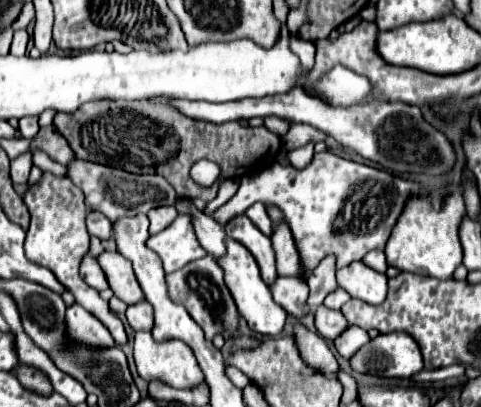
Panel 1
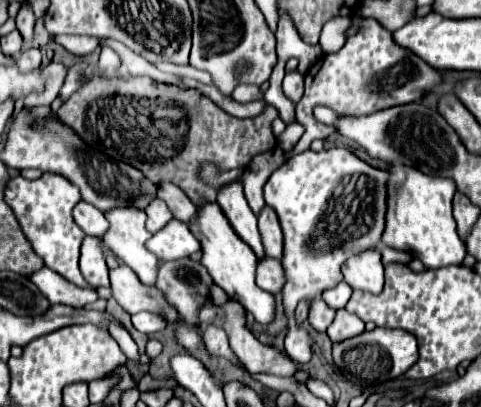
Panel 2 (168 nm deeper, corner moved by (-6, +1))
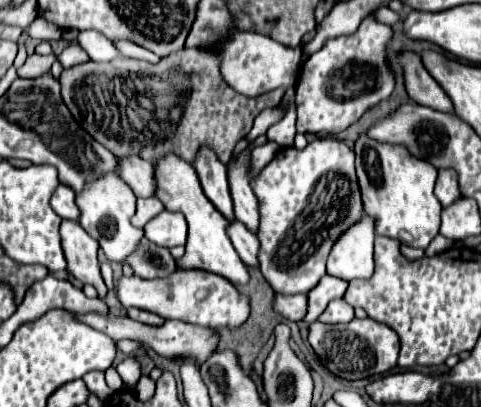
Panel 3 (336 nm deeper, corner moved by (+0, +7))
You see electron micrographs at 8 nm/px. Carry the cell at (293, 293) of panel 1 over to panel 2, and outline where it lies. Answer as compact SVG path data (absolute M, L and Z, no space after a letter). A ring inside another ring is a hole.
M264 256L256 262L256 284L270 294L278 294L280 286L284 286L284 274L280 260Z

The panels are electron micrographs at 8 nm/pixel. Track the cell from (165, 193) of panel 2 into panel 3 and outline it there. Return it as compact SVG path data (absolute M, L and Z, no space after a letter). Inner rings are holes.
M140 156L120 158L120 178L140 198L156 196L156 172L154 166Z

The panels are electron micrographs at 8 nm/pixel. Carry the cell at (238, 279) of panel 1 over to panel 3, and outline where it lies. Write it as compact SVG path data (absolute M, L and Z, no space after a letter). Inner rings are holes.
M168 154L156 166L156 180L158 180L156 196L162 200L166 210L182 212L188 222L186 254L182 256L182 260L178 260L178 266L190 268L190 270L214 272L214 274L230 280L234 286L248 286L248 280L250 280L248 268L242 264L240 256L236 254L236 250L226 234L226 228L230 226L230 222L214 208L214 204L210 204L210 200L202 192L194 166L186 164L186 160L182 160L174 154Z

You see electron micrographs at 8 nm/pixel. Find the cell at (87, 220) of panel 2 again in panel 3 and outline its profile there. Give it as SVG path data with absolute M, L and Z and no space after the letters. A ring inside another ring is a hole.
M64 184L58 186L58 190L54 192L52 200L50 200L54 212L60 216L60 218L66 218L66 220L78 220L80 212L78 212L78 206L76 206L76 192Z

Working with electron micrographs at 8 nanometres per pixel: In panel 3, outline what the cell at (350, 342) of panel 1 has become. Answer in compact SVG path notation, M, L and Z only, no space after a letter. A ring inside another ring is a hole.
M332 300L324 314L318 318L318 322L324 324L346 324L350 320L354 320L354 308L344 300Z

